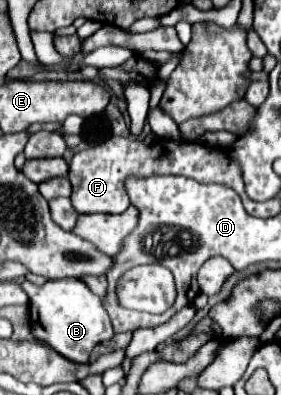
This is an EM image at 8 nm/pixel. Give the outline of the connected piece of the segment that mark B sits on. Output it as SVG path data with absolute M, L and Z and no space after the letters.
M61 278L61 280L49 280L43 286L35 286L31 282L23 282L21 286L27 292L31 304L33 336L47 342L61 356L73 362L87 362L95 344L109 342L115 336L111 318L107 316L101 298L95 296L83 280Z

